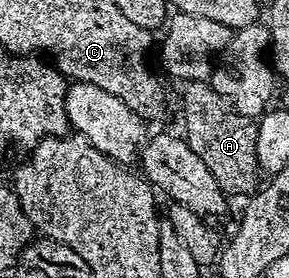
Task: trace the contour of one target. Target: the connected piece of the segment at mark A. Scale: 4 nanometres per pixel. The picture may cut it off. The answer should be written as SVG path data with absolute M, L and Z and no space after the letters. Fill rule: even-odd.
M192 79L183 87L183 127L189 149L209 165L224 192L250 196L260 186L261 172L255 161L257 123L250 115L228 109L210 82ZM256 186L256 187L255 187ZM255 187L255 188L254 188Z

